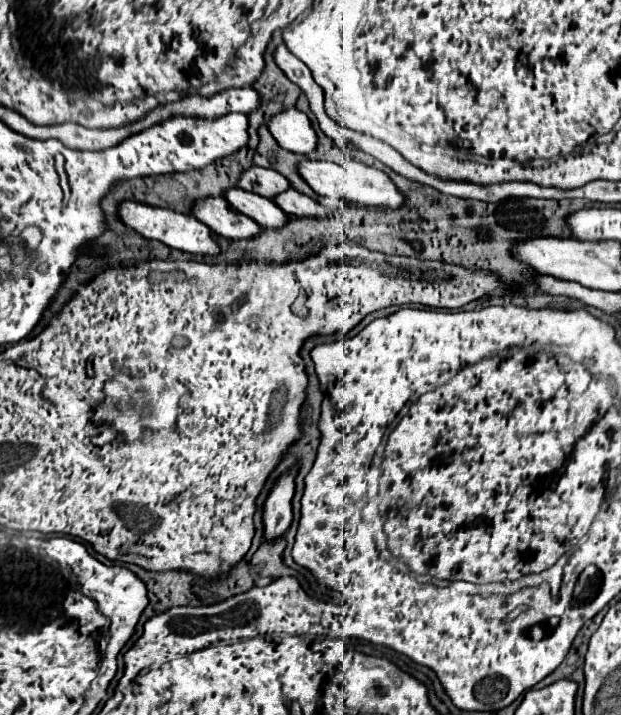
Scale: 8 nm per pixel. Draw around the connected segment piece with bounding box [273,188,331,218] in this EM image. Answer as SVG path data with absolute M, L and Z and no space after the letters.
M289 188L287 192L283 192L281 196L273 198L287 214L295 214L295 216L305 216L305 218L331 218L331 210L321 206L319 202L315 202L309 196L303 196L301 192Z

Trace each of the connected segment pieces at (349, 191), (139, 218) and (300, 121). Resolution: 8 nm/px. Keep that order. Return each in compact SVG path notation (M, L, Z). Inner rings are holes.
M305 160L305 164L301 164L301 176L317 194L327 198L357 202L361 206L379 206L379 208L397 210L407 200L405 194L393 184L393 180L385 172L357 160L347 160L347 164L335 164L327 160Z
M125 202L125 204L121 204L121 220L125 220L125 224L129 224L133 230L139 230L145 238L159 240L159 242L167 244L169 248L177 248L177 250L201 254L201 256L219 256L221 254L221 246L217 244L209 226L205 226L203 222L199 222L193 216L177 214L177 212L165 210L165 208L153 208L153 206Z
M297 108L273 116L273 120L269 120L269 130L279 140L281 148L289 152L311 154L317 150L319 140L311 126L311 120Z

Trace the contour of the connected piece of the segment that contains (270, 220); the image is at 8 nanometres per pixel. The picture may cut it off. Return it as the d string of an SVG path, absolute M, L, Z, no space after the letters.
M233 188L229 192L225 192L225 200L229 200L229 204L253 218L261 228L283 228L289 222L289 216L271 200L271 198L263 198L259 194L249 194L247 190L241 188Z

